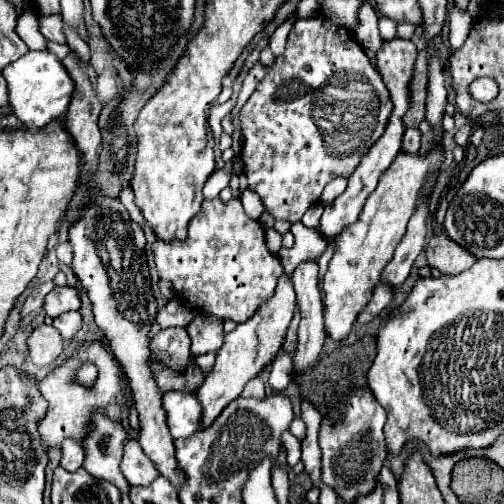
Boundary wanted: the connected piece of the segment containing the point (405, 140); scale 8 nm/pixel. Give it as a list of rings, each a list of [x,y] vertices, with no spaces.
[[[406,129],[402,137],[402,151],[408,153],[418,153],[420,149],[420,131],[418,129]]]

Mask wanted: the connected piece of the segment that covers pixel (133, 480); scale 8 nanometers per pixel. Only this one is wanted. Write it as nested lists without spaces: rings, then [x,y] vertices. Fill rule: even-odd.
[[[128,441],[124,445],[120,471],[130,485],[148,485],[158,477],[156,467],[152,467],[152,461],[144,455],[142,447],[136,441]]]

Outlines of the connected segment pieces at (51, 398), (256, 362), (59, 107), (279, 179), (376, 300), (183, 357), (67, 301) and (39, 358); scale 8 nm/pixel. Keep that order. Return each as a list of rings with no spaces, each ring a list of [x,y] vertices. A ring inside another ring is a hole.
[[[90,341],[80,345],[74,355],[70,355],[62,365],[58,365],[56,369],[52,369],[42,381],[38,381],[38,391],[40,395],[48,401],[48,409],[46,415],[38,421],[38,433],[40,433],[40,441],[46,449],[62,449],[62,441],[64,439],[74,439],[78,443],[82,443],[86,439],[86,435],[90,433],[90,429],[94,429],[94,415],[102,413],[108,419],[122,423],[122,409],[126,407],[126,411],[130,413],[132,407],[132,389],[130,389],[130,381],[126,377],[126,371],[122,367],[122,363],[114,357],[114,353],[110,351],[108,341]],[[84,365],[96,365],[98,367],[98,377],[92,383],[92,387],[86,387],[82,383],[76,381],[76,371]]]
[[[282,273],[274,295],[266,299],[248,321],[240,323],[234,331],[224,335],[224,343],[216,353],[214,367],[206,375],[206,381],[202,383],[200,391],[196,391],[196,397],[202,407],[202,419],[200,419],[202,429],[210,427],[212,421],[216,421],[216,417],[222,413],[222,409],[228,403],[232,403],[236,397],[240,397],[246,381],[256,377],[268,363],[272,363],[272,357],[280,351],[284,343],[286,329],[294,315],[294,307],[296,307],[296,293],[294,293],[292,279],[288,273]]]
[[[28,51],[8,67],[4,67],[4,79],[8,81],[8,95],[14,115],[26,125],[26,129],[44,129],[52,121],[64,123],[68,105],[74,95],[74,81],[64,69],[62,61],[50,51]]]
[[[324,17],[296,19],[288,35],[284,55],[276,57],[268,65],[264,79],[256,85],[256,91],[240,111],[246,139],[242,161],[248,177],[248,189],[260,195],[266,211],[274,219],[298,223],[308,207],[320,201],[328,181],[352,175],[360,157],[382,135],[390,111],[390,95],[384,89],[378,71],[372,69],[368,57],[358,45],[354,33],[336,29],[336,25]]]
[[[378,283],[376,289],[374,289],[374,293],[372,293],[372,297],[370,297],[370,301],[368,301],[368,305],[360,311],[358,323],[370,323],[384,307],[390,305],[392,297],[394,297],[394,291],[388,289],[388,285]]]
[[[168,327],[158,331],[152,341],[150,341],[150,349],[156,357],[170,361],[174,367],[178,367],[176,371],[184,371],[190,355],[190,339],[184,327]]]
[[[54,287],[44,299],[44,311],[50,317],[58,317],[66,311],[80,309],[80,297],[74,287]]]
[[[46,323],[34,327],[26,345],[28,345],[28,353],[26,353],[28,361],[32,361],[38,367],[54,363],[54,359],[64,349],[64,341],[60,333],[52,325],[46,325]]]

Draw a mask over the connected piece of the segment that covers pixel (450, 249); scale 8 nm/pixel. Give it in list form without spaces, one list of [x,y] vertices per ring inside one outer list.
[[[434,235],[426,247],[428,265],[440,269],[442,275],[458,275],[476,263],[476,257],[458,243],[452,243],[446,235]]]

